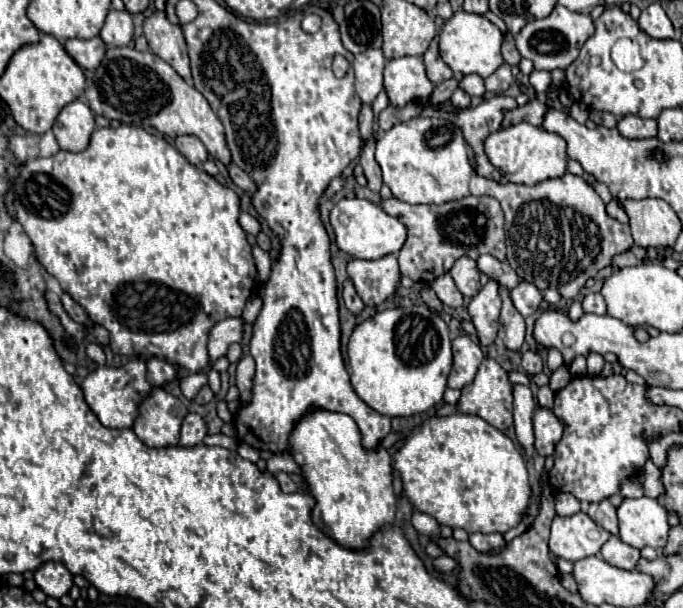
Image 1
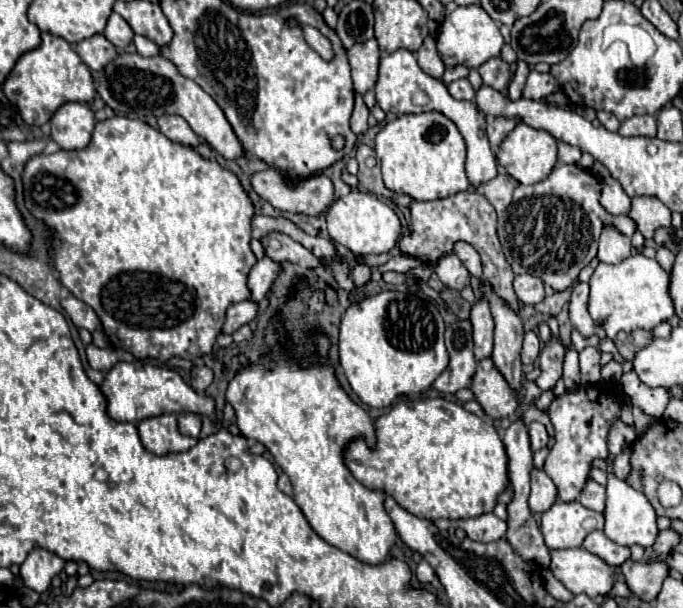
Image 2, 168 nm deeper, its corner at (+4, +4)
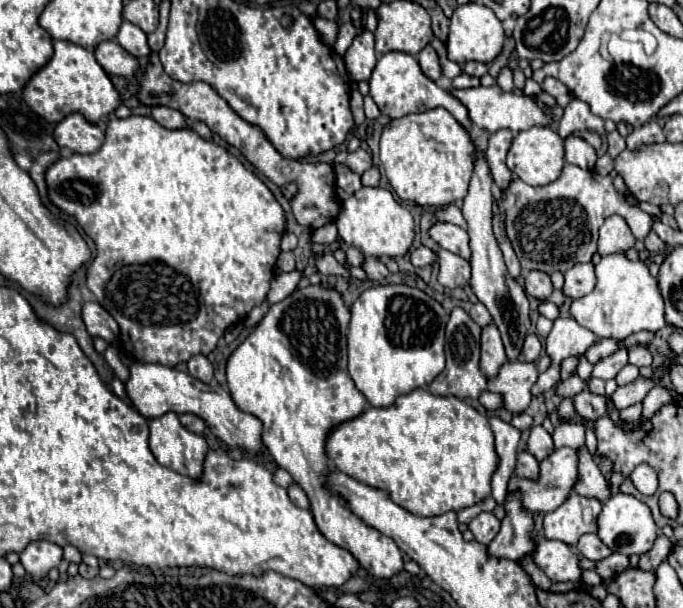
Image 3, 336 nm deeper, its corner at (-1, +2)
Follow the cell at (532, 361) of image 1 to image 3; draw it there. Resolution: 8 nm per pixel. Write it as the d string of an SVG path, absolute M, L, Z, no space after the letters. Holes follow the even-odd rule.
M531 334L531 336L527 336L525 338L525 346L523 346L523 352L521 352L521 360L523 362L537 362L539 360L539 356L541 356L541 342L539 342L539 338L535 336L535 334Z

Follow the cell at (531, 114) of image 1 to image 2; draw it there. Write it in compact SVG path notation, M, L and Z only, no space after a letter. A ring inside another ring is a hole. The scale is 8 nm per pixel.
M494 118L492 122L488 120L488 128L486 128L486 134L488 134L488 142L492 146L492 150L496 152L498 150L498 144L514 130L518 122L516 120L510 120L510 118Z

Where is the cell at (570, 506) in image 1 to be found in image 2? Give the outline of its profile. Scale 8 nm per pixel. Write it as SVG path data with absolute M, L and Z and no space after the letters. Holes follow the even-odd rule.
M532 468L532 492L530 492L530 508L532 512L546 512L554 502L556 502L556 486L554 482L538 468ZM534 472L540 472L536 474L534 478Z

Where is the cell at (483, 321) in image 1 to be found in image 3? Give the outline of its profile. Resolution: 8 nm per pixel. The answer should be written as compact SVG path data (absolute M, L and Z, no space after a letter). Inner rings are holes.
M487 324L481 332L481 370L485 376L495 376L501 364L507 360L503 352L503 342L495 324Z

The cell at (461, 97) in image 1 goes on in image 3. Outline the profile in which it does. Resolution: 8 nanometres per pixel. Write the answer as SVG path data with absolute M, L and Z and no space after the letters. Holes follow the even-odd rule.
M459 74L457 78L453 78L453 88L457 90L467 90L467 88L477 88L479 86L479 78L471 78L467 74Z

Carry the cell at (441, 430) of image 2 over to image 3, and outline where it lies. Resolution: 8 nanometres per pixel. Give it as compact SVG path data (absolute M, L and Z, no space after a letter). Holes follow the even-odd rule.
M417 388L409 394L401 394L395 400L395 404L391 404L389 408L369 408L361 416L337 426L327 438L327 456L329 456L329 462L333 462L333 466L339 472L347 472L347 476L351 476L351 478L355 478L355 480L359 480L367 486L373 486L373 488L379 488L379 490L387 492L389 498L395 504L399 504L401 508L405 508L405 510L409 510L417 516L439 516L439 514L445 514L445 512L461 512L463 508L479 504L481 500L491 496L491 478L493 478L493 474L499 466L499 456L495 452L495 440L493 440L493 432L489 428L487 418L481 416L475 408L471 408L469 404L465 404L463 400L459 400L455 396L433 396L425 388Z

